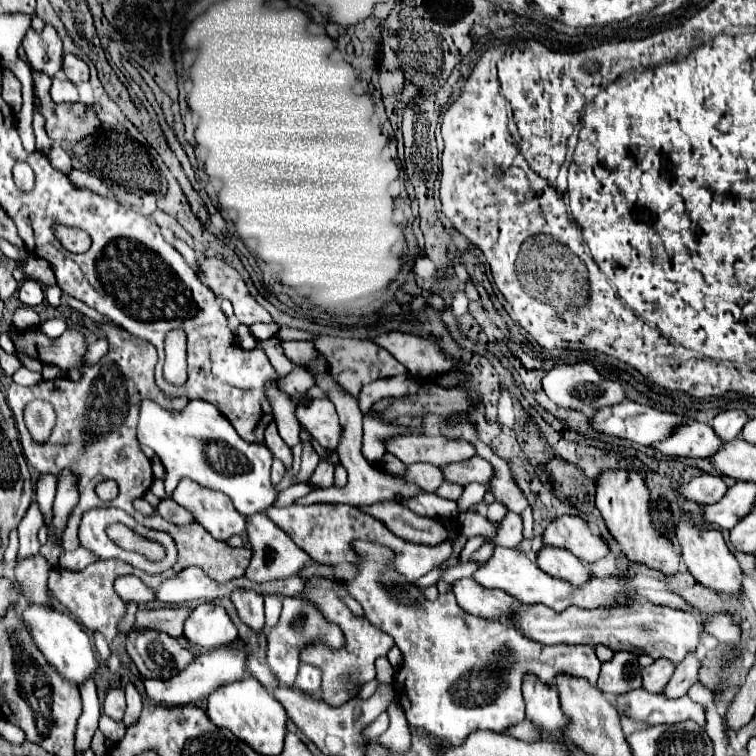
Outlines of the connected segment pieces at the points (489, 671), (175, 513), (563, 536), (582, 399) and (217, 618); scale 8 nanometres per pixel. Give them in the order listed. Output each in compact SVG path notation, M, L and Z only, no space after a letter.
M353 541L353 549L359 555L359 571L353 579L329 581L297 575L277 581L277 591L285 597L301 593L305 585L339 587L363 605L367 619L387 631L403 653L403 665L395 675L393 689L411 729L421 727L451 745L459 745L469 733L479 729L503 733L525 719L521 683L527 671L549 685L555 683L557 673L569 673L597 683L603 663L595 647L571 645L569 649L569 645L535 643L509 623L485 621L465 613L457 601L451 599L451 593L441 595L437 601L427 601L415 583L405 581L405 577L393 569L391 549L367 541Z
M169 497L159 503L157 511L159 511L159 515L161 515L163 519L167 519L167 521L171 521L171 523L175 523L175 525L183 525L183 523L193 523L193 521L195 521L195 517L191 517L191 513L189 513L183 505L175 503L175 501L169 499Z
M561 515L553 519L547 525L543 537L545 545L563 547L585 563L593 563L611 553L607 541L601 535L593 533L587 527L587 521L579 515Z
M575 363L575 365L557 365L553 367L545 379L543 389L551 401L555 401L561 407L577 409L577 411L597 411L601 407L611 407L627 399L627 393L623 389L623 383L611 377L603 377L595 365L591 363Z
M199 603L185 621L185 637L203 649L217 649L237 639L237 627L229 611L215 603Z

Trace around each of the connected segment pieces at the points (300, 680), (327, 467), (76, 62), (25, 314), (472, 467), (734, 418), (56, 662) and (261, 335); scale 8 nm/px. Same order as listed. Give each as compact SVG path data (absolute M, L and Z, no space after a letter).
M303 663L297 673L295 687L301 687L303 691L309 691L309 693L317 693L321 689L321 671L313 665Z
M321 461L315 469L315 473L309 477L309 485L317 487L317 489L325 489L325 487L333 487L333 465L327 461Z
M71 53L65 55L63 71L67 73L69 81L73 81L75 85L79 85L83 81L89 81L89 65L81 57L77 57L77 55L71 55Z
M21 307L15 311L13 315L13 325L19 329L27 329L27 327L37 327L39 325L39 317L31 307Z
M471 457L461 463L445 465L443 475L445 475L445 481L459 483L459 485L467 485L471 481L485 483L493 477L493 465L489 465L489 461L485 461L483 457Z
M727 409L727 411L721 411L713 419L713 429L723 441L733 441L739 437L739 433L747 421L749 421L749 417L743 409Z
M27 605L23 611L23 621L39 647L39 651L45 655L45 659L71 683L81 683L87 677L93 677L97 671L97 659L93 651L93 643L89 635L81 629L81 625L67 613L43 607L43 605Z
M255 323L255 325L251 325L249 329L251 329L251 333L253 333L259 341L263 341L263 339L267 339L267 337L277 335L279 329L281 329L281 325L279 325L279 323Z

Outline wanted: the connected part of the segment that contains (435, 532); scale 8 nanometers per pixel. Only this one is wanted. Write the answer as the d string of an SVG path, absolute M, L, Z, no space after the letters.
M385 501L385 503L375 503L369 507L359 507L361 511L377 517L383 521L393 533L405 541L411 543L423 543L423 545L441 545L441 541L457 541L459 533L457 529L445 529L441 521L429 519L429 517L419 517L413 511L407 509L407 505L397 503L397 501Z

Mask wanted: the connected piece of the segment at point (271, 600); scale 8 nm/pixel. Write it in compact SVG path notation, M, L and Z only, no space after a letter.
M265 595L265 625L273 627L281 613L281 595Z

